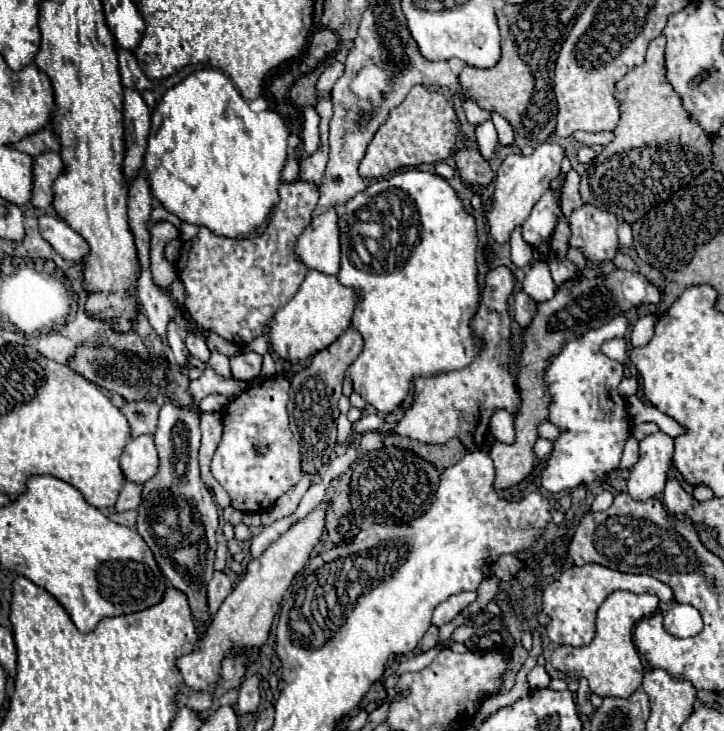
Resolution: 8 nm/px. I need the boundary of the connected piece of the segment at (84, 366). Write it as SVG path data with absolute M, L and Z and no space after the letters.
M81 344L75 348L75 354L69 358L69 366L71 366L71 370L75 370L83 378L87 378L89 382L97 384L103 390L115 392L129 402L151 400L161 406L163 398L165 398L165 400L171 400L179 408L187 408L187 410L197 408L197 402L189 392L191 380L185 374L185 368L179 366L175 360L167 358L165 354L161 354L157 358L157 364L153 364L151 358L141 360L133 352L105 348L105 346L93 346L93 344Z

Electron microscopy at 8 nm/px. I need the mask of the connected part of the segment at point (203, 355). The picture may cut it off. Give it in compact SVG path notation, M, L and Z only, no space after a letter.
M189 334L189 336L185 338L185 346L187 346L187 350L189 350L193 356L199 356L199 360L209 362L211 350L207 348L207 344L205 344L203 338L199 338L199 336L195 336L195 334Z

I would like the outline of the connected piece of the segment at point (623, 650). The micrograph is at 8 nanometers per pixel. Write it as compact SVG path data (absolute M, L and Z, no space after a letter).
M627 590L613 592L611 596L605 598L605 602L597 612L597 636L593 638L593 642L581 648L559 646L551 656L551 664L559 672L575 680L587 678L591 692L599 694L601 698L631 696L641 686L645 674L639 652L633 644L633 628L641 618L655 614L657 606L659 606L659 598L653 594L633 594Z

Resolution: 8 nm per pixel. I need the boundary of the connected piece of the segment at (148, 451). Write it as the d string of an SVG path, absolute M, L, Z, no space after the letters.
M141 434L133 438L121 456L121 468L131 482L147 482L157 474L159 456L153 444L153 436Z

